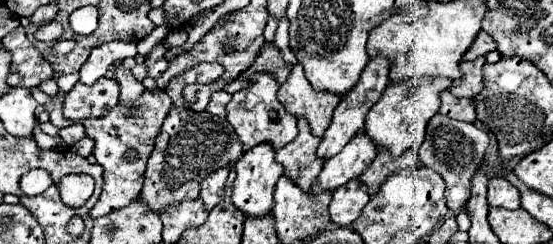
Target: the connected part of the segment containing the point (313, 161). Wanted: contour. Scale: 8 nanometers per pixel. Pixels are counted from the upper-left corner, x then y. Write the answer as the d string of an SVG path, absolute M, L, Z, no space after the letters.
M299 117L299 135L277 151L277 161L285 167L285 175L291 177L303 191L311 189L311 183L319 175L325 159L317 157L321 137L311 133L305 117Z

